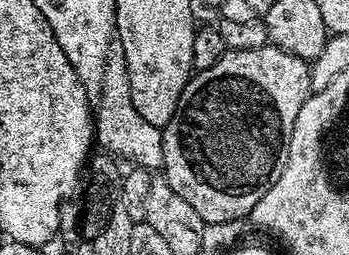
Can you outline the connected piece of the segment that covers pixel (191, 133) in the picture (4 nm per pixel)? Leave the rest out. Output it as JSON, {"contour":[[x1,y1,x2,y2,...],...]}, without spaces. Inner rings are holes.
{"contour":[[265,46,254,50,226,51,222,54,222,58,218,58,218,62,214,62,214,66,210,66,210,70,196,72,188,81,184,93,180,95,180,107,176,109,172,121,162,130,164,134,162,175,168,181,170,190,174,190,174,194,178,194,178,198,184,199,197,212,198,218,204,220,205,224,244,220,251,217,254,206,258,206,258,202,262,202,262,194,266,194,266,190,270,190,270,186,274,186,274,182,278,182,278,178,286,166,290,134,294,130,294,118,298,118,298,110,302,110,305,100,310,95,309,73,309,65,302,58,289,52,283,52,275,46]]}

